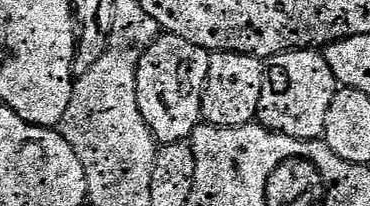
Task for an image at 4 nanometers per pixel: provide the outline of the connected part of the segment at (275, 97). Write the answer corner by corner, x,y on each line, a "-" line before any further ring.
293,48
279,52
269,60
260,88
257,122
267,129
288,136
307,138
312,123
323,126
334,86
332,69
315,48

